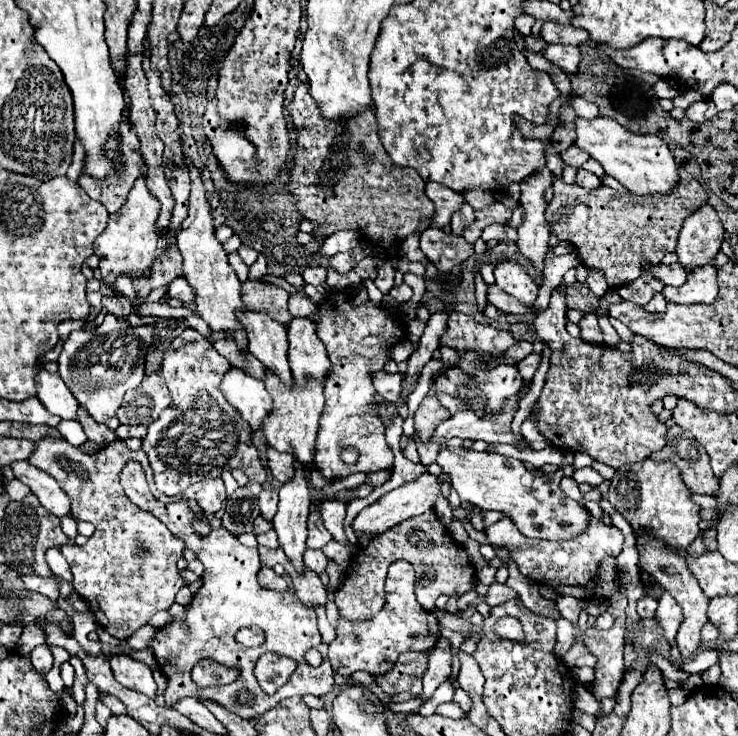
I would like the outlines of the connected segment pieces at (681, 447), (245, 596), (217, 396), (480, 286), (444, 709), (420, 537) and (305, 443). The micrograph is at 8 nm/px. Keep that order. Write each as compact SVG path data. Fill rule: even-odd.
M673 426L667 430L667 446L651 454L651 458L675 462L683 474L683 482L687 482L687 486L695 494L717 496L719 480L711 470L709 454L681 426Z
M135 460L125 464L125 468L121 472L121 486L123 486L127 498L131 498L131 502L135 502L141 510L151 512L161 522L165 522L167 528L171 530L171 534L181 538L185 542L185 546L189 550L193 550L195 556L205 566L203 586L193 596L193 602L185 608L187 616L183 620L173 620L165 628L157 630L155 638L149 644L161 670L165 672L165 676L169 680L169 686L165 690L165 702L169 708L173 706L173 702L177 702L179 698L185 698L185 696L193 696L199 700L209 698L229 710L235 708L235 714L239 714L245 720L255 720L285 698L305 696L305 694L325 696L333 688L333 684L335 684L333 670L331 670L331 662L327 660L327 644L321 640L321 634L317 630L315 610L303 606L299 602L299 598L291 592L273 592L273 590L265 590L259 586L257 572L259 572L261 564L259 564L257 548L243 546L225 528L213 530L207 538L197 536L193 530L193 524L191 524L195 514L189 508L189 504L187 502L163 504L163 502L155 500L147 486L145 472L143 472L141 464ZM243 626L263 628L267 634L265 644L261 644L259 648L247 648L243 644L237 644L235 632L239 632ZM309 648L317 648L321 652L321 656L323 656L321 666L315 668L305 662L305 652ZM265 652L279 652L285 656L293 656L299 664L297 670L293 672L293 676L289 678L287 686L279 688L279 692L275 692L273 696L265 694L259 688L259 682L253 674L257 658ZM203 658L215 658L217 662L223 662L225 666L239 666L241 676L233 684L227 684L227 686L197 688L195 682L191 680L191 670L193 670L195 662L203 660Z
M187 328L165 350L161 376L165 378L173 406L171 420L161 426L149 426L143 438L143 450L153 468L155 486L165 496L181 494L189 484L203 478L217 478L225 468L243 470L251 482L265 484L267 470L261 466L259 454L251 442L251 428L241 414L223 398L219 382L231 364L213 348L199 332Z
M476 266L476 275L475 275L475 296L477 306L480 312L484 312L487 301L486 301L486 291L487 285L485 284L484 280L480 274L480 266Z
M447 702L447 704L439 704L435 708L437 714L443 714L443 716L449 716L449 718L459 718L459 716L465 716L463 710L455 704L455 702Z
M427 512L415 518L405 520L399 526L375 536L367 548L359 548L353 554L351 566L343 576L343 584L335 594L339 614L349 622L363 622L375 616L385 604L385 576L387 568L395 560L407 560L415 570L415 594L419 604L432 611L437 596L461 596L473 588L475 568L469 568L469 556L461 546L451 538L449 530L441 524L435 512Z
M265 372L265 386L273 398L273 408L267 418L263 418L261 430L271 446L277 450L283 450L287 454L293 454L301 464L311 466L313 464L313 454L315 454L315 434L319 428L319 418L323 412L323 384L307 378L305 386L285 386L273 372Z

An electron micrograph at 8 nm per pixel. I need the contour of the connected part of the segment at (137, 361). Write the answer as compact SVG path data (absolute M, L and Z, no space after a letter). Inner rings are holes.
M107 314L103 324L93 332L75 330L69 334L59 356L59 376L95 422L107 422L107 418L115 416L125 392L141 386L145 378L145 356L153 344L153 336L153 324L133 328L127 320L115 318L113 314Z

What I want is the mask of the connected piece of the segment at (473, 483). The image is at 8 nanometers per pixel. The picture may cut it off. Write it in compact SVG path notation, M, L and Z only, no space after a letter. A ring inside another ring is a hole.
M441 448L437 464L451 476L451 486L463 502L471 502L481 510L503 512L517 530L527 538L539 540L573 540L589 526L589 512L577 500L571 500L560 488L563 466L552 474L537 474L527 470L519 460L501 454L473 452L465 448Z

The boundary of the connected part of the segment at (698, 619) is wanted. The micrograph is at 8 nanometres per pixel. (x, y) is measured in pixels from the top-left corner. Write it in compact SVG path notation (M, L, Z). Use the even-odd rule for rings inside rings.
M635 534L637 538L637 548L639 548L639 566L643 572L651 574L675 600L677 604L683 608L685 614L685 622L677 632L677 646L681 650L683 658L691 658L695 654L695 650L699 648L701 642L701 628L703 624L709 620L707 618L707 606L709 606L709 598L703 594L703 590L699 590L699 584L695 582L695 576L691 574L691 570L687 568L687 562L683 556L679 556L679 552L671 550L669 546L665 546L659 538L651 536L651 534Z

